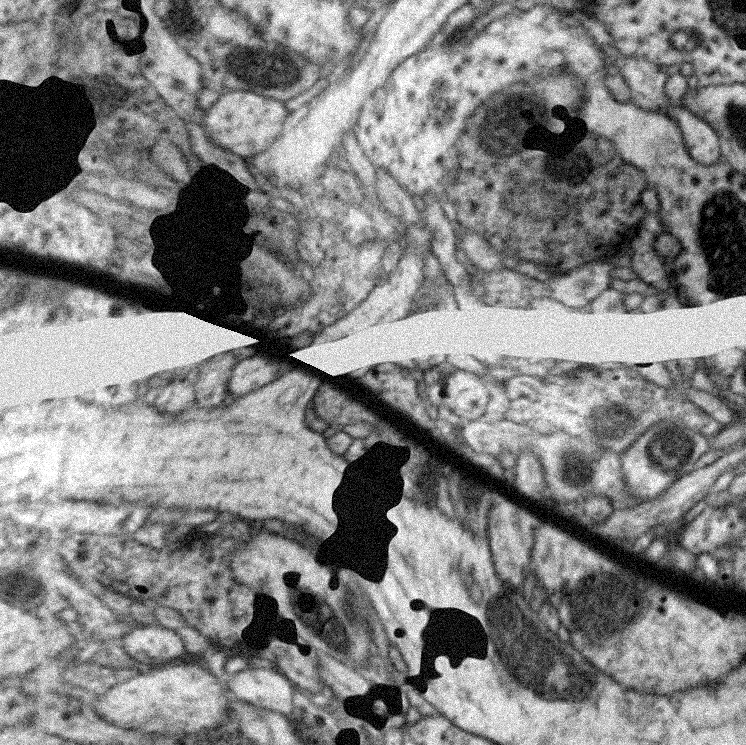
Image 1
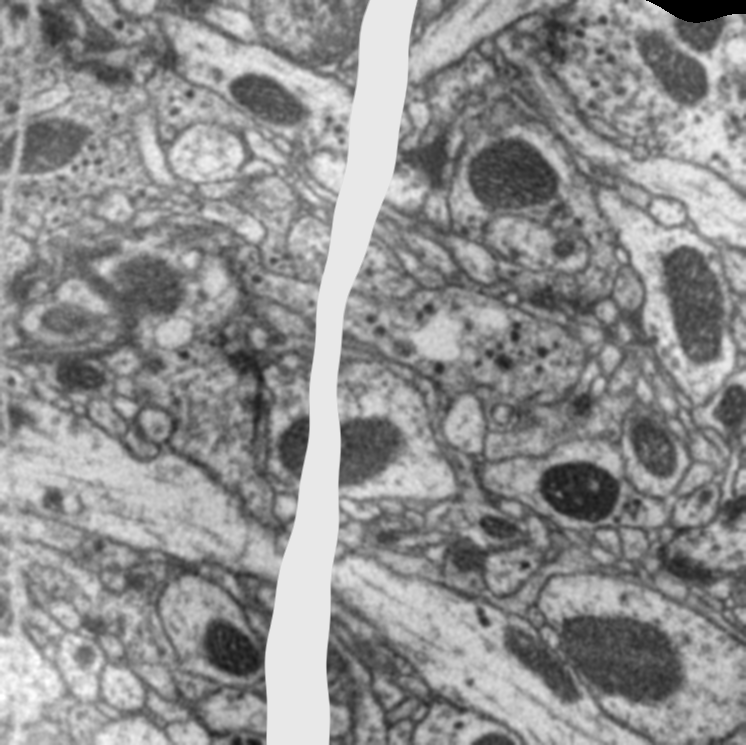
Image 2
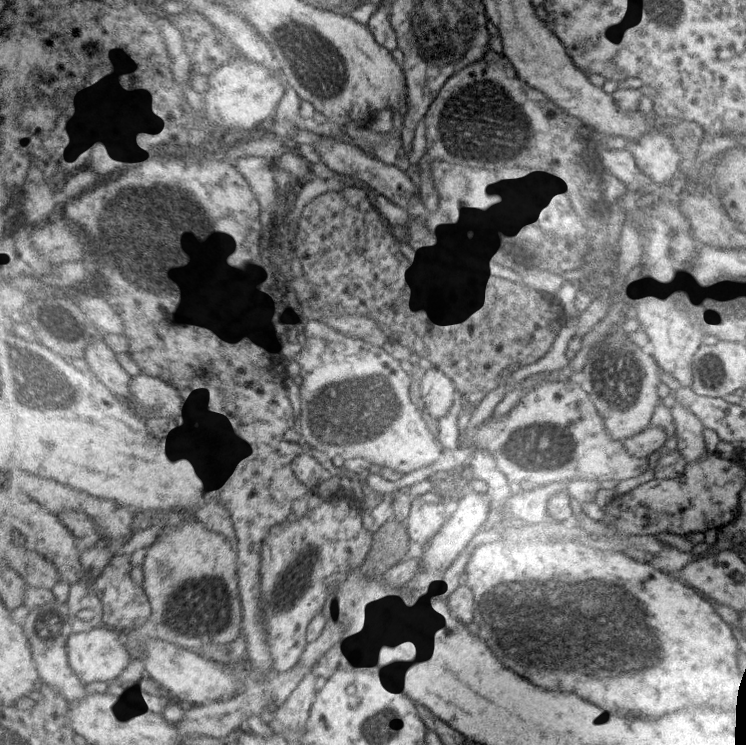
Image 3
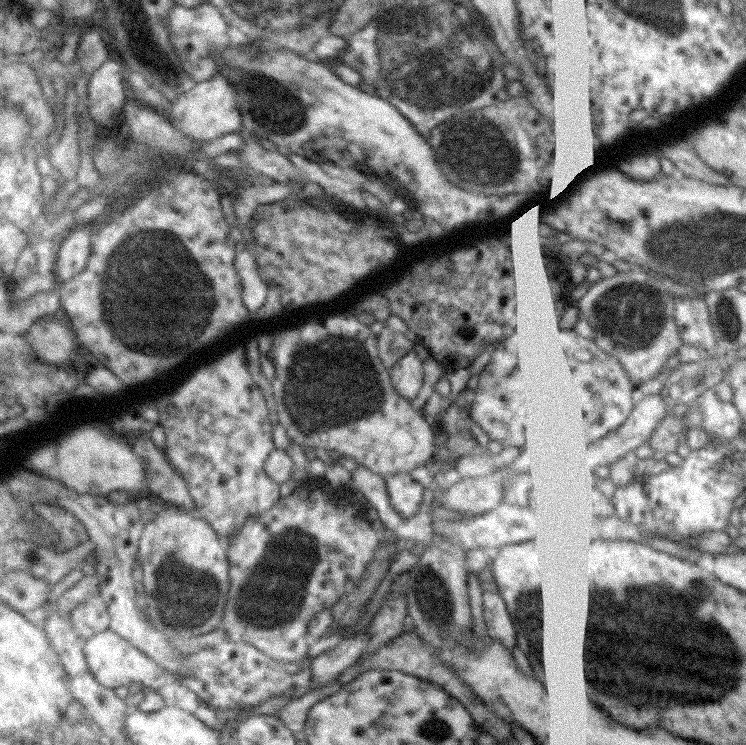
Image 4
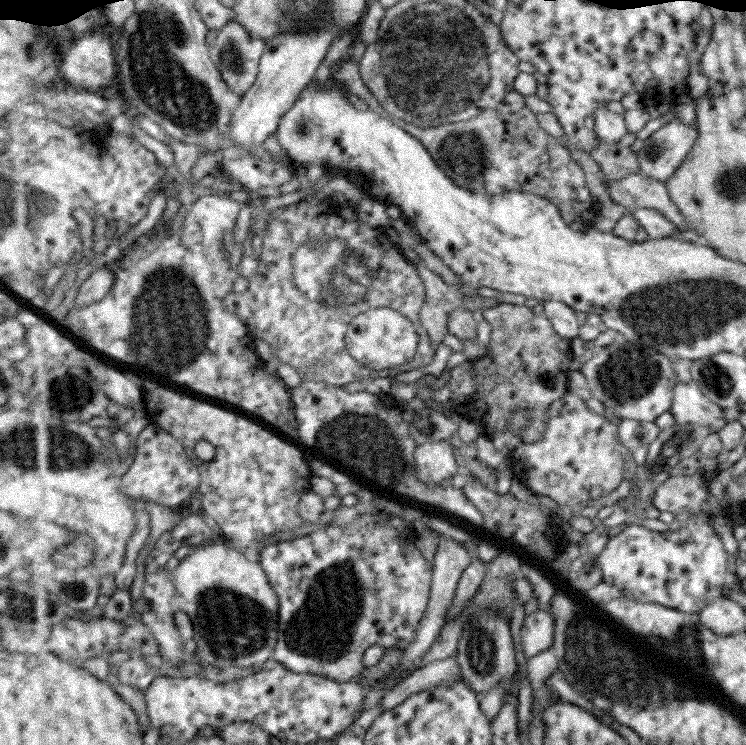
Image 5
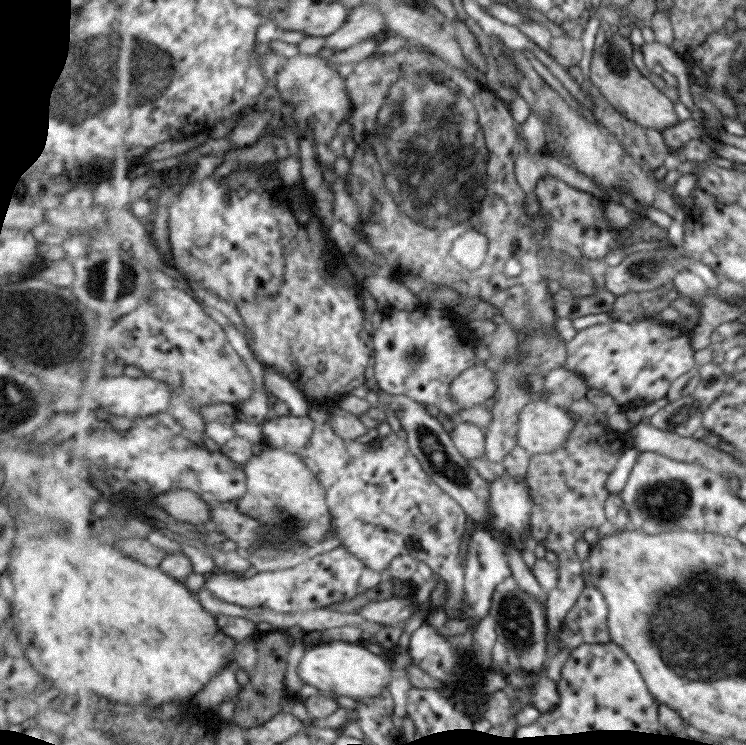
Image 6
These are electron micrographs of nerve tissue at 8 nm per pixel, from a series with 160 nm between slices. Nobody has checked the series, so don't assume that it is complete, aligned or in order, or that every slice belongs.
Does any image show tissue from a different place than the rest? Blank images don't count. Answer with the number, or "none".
none

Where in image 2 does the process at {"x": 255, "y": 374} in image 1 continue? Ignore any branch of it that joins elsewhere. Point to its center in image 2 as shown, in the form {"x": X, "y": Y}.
{"x": 157, "y": 426}

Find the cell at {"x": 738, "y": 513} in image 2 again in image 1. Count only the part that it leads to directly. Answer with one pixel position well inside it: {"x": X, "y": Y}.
{"x": 713, "y": 528}

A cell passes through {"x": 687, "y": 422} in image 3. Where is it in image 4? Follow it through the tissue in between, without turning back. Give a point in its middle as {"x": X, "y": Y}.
{"x": 722, "y": 420}

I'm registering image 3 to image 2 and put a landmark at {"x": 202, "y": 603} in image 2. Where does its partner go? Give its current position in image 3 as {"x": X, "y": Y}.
{"x": 200, "y": 567}

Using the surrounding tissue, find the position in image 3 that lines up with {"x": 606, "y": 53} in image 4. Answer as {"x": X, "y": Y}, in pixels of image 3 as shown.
{"x": 590, "y": 16}

